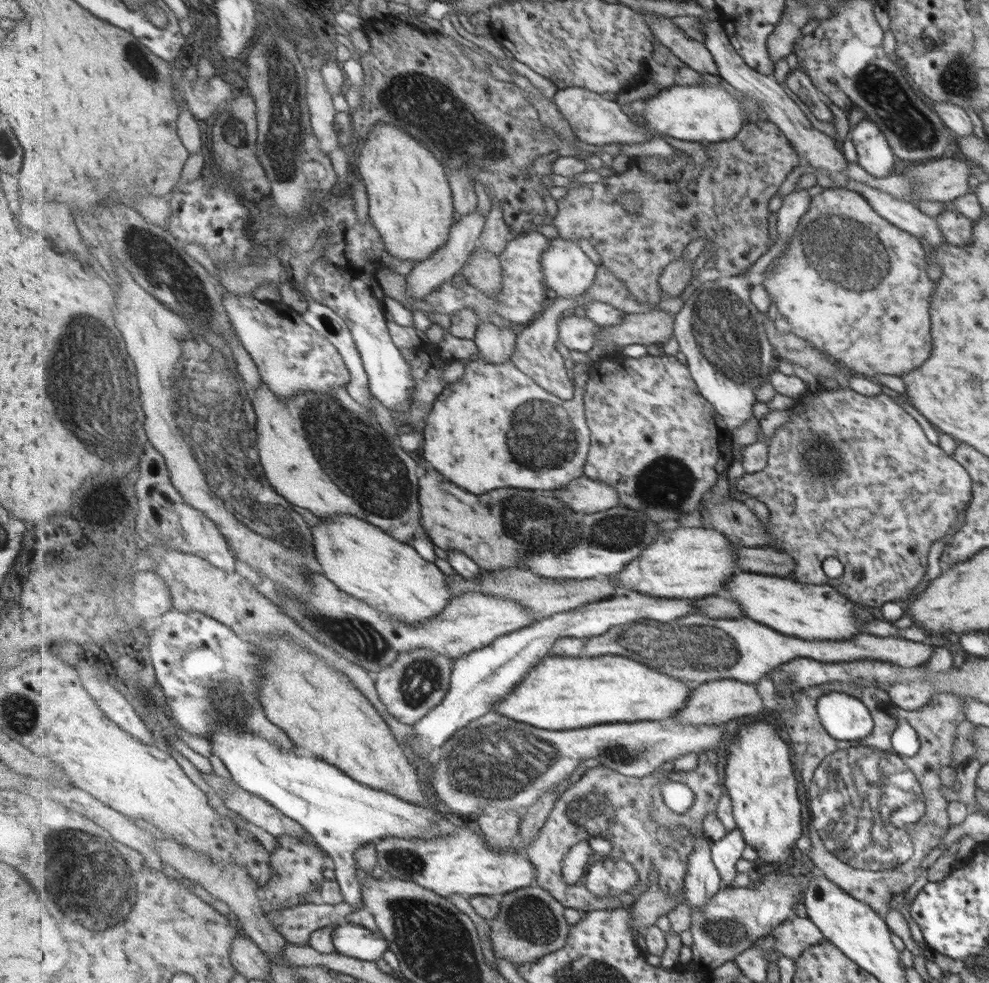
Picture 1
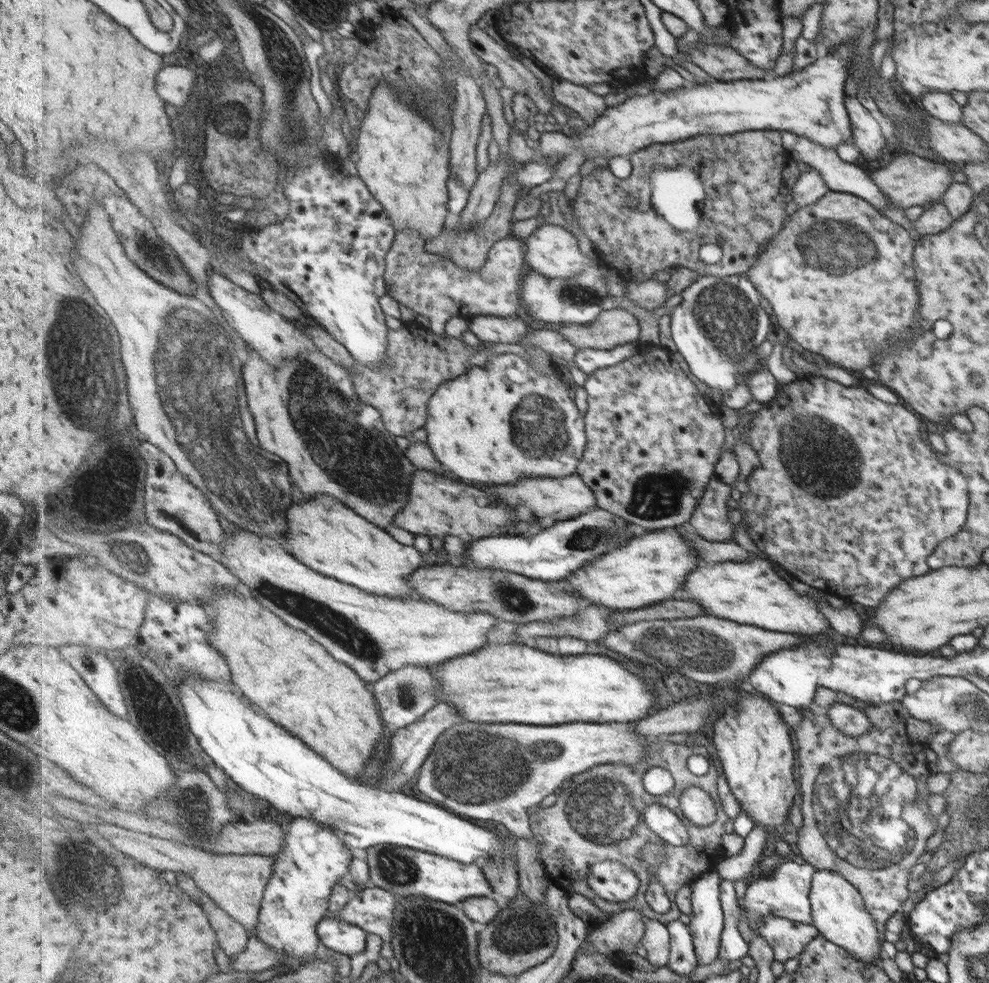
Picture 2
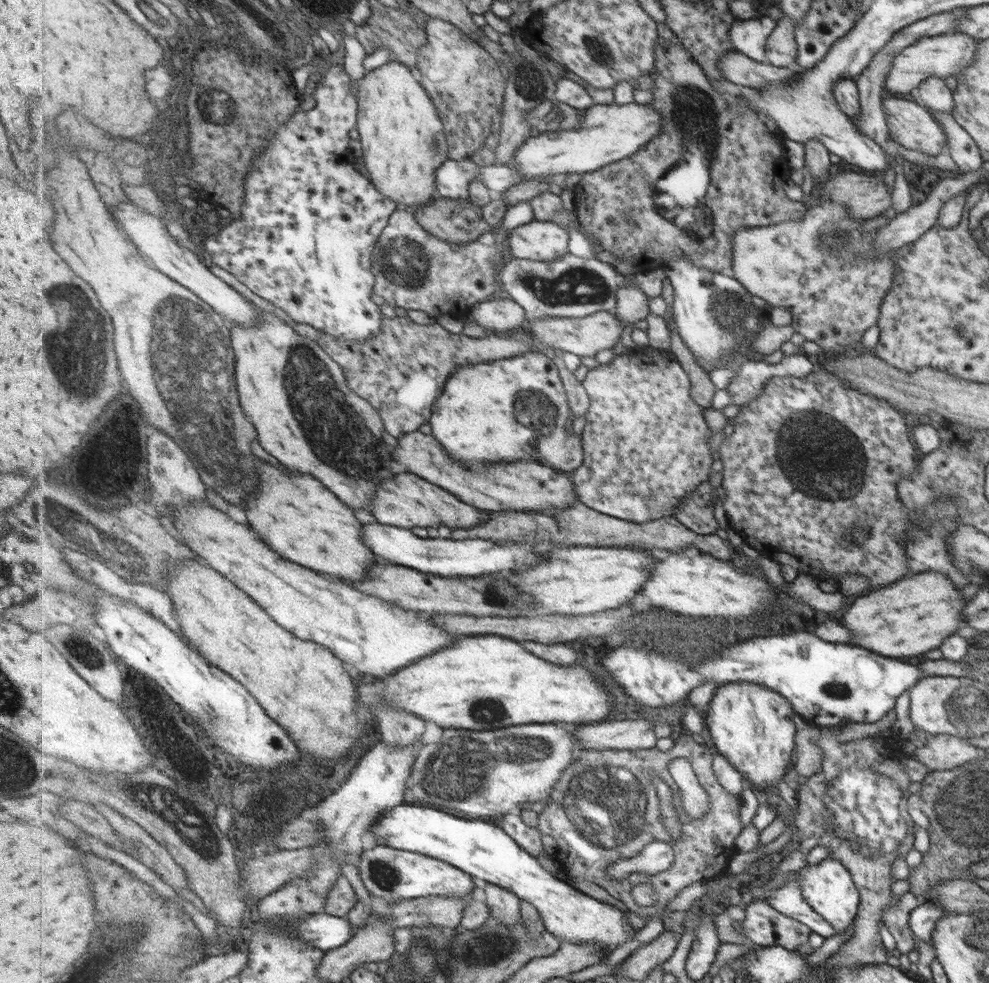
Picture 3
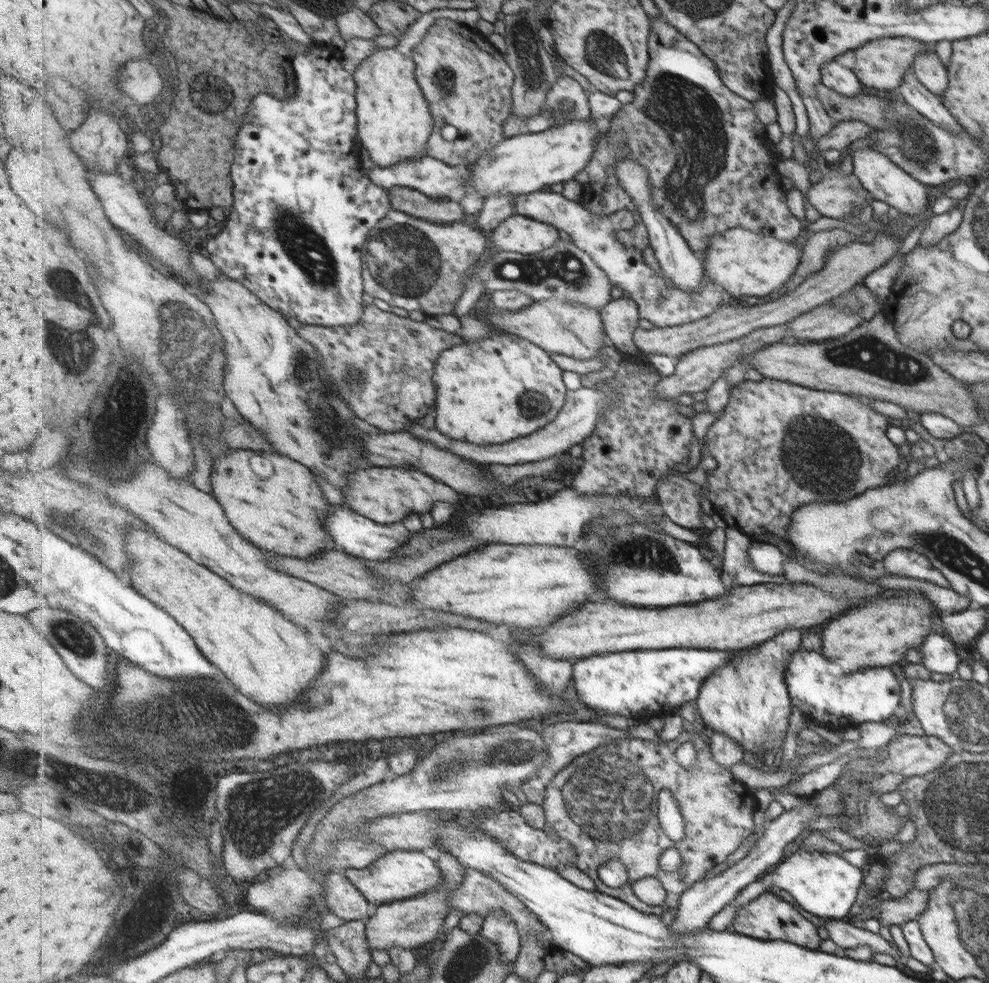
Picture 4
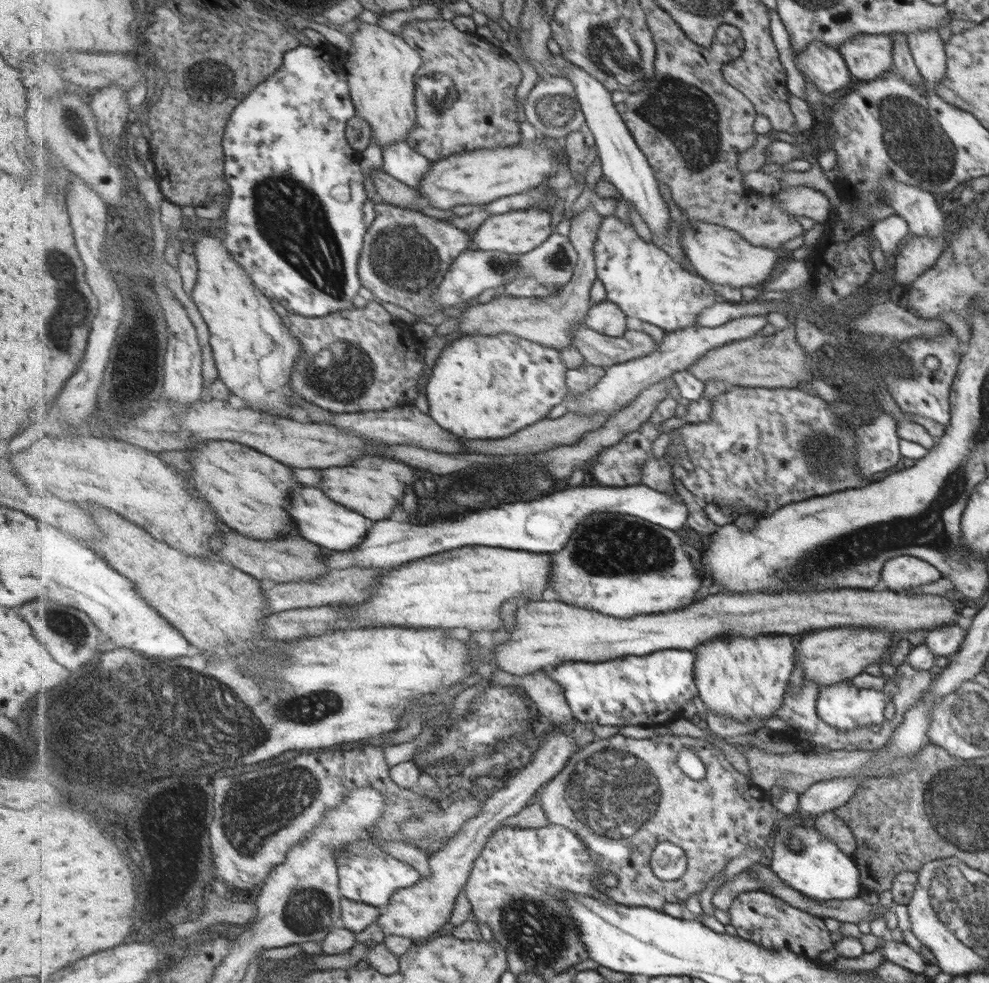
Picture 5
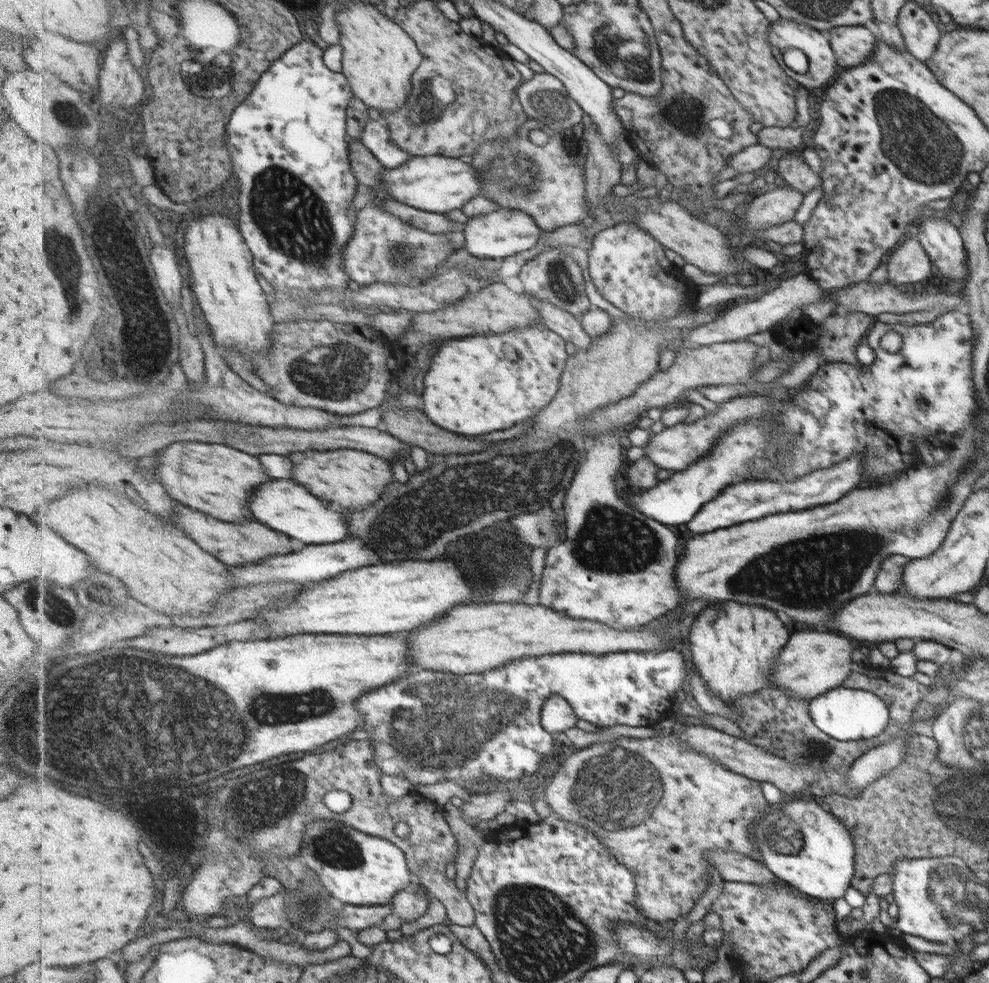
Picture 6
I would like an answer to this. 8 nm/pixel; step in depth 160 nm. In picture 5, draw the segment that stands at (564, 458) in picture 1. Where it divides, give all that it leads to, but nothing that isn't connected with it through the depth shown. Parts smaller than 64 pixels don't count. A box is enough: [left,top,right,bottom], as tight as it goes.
[427,334,568,440]

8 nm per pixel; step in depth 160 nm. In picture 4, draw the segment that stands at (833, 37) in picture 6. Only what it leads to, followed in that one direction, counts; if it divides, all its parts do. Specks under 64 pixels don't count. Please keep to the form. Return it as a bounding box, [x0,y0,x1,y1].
[851,37,934,91]

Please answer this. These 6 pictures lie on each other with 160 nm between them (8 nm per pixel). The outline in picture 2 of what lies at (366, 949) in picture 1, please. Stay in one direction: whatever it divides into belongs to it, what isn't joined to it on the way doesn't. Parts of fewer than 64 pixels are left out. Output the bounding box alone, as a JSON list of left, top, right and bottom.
[317,917,368,956]

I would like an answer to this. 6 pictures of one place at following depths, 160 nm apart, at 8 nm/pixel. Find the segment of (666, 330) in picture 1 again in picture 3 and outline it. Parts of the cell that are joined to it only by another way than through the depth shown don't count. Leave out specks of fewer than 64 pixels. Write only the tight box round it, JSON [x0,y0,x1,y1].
[528,311,626,358]

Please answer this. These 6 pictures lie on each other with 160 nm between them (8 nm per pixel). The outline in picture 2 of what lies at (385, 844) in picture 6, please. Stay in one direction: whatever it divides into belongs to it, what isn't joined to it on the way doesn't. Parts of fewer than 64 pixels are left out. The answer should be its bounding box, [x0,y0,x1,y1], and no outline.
[366,845,493,904]

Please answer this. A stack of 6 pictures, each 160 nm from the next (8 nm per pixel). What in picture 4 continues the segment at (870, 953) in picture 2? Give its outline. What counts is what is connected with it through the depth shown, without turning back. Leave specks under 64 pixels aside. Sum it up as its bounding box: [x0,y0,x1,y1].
[705,845,862,931]

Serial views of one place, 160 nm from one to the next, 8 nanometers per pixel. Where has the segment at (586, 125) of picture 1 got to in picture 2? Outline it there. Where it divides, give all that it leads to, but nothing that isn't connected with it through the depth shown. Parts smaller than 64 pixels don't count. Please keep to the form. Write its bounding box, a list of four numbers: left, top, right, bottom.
[552,80,609,125]

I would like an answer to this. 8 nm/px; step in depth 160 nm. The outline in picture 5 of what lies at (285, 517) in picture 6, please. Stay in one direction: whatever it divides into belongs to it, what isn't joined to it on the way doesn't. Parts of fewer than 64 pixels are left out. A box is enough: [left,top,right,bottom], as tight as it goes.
[287,485,376,552]

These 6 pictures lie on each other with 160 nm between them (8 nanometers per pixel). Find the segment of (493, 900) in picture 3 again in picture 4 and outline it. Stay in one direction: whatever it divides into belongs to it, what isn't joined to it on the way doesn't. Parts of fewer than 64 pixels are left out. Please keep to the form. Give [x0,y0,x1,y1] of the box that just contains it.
[481,910,522,962]

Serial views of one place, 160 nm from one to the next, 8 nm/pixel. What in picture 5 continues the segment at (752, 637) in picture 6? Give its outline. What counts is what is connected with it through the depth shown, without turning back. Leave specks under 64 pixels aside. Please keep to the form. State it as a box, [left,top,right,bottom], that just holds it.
[695,635,793,722]

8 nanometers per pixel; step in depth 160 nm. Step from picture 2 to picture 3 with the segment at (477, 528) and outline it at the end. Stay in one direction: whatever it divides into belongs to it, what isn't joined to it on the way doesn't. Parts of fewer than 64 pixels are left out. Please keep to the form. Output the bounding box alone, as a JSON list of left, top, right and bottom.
[370,471,489,530]

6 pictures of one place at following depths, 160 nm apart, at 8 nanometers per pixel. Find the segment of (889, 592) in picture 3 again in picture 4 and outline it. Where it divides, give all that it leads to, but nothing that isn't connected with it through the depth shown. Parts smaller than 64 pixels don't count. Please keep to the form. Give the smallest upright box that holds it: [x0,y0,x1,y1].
[818,591,940,674]

